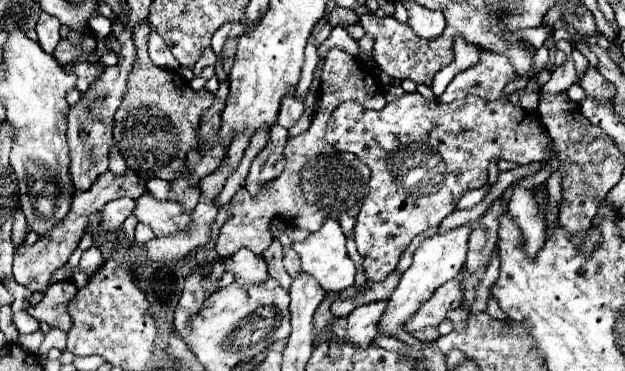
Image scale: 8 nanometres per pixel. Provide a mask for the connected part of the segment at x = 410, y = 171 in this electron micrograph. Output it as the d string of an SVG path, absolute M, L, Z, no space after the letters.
M419 92L403 94L385 104L379 112L365 110L357 102L343 102L335 108L327 122L327 142L339 152L355 154L371 170L369 196L365 198L355 224L357 252L363 256L365 276L371 282L385 280L395 270L409 242L417 234L439 226L441 220L455 210L457 200L465 192L485 186L491 160L509 160L521 166L535 160L543 162L547 158L557 158L559 152L539 120L539 114L527 112L507 98L485 100L469 96L463 100L453 100L451 104L441 104L437 100L425 100Z

